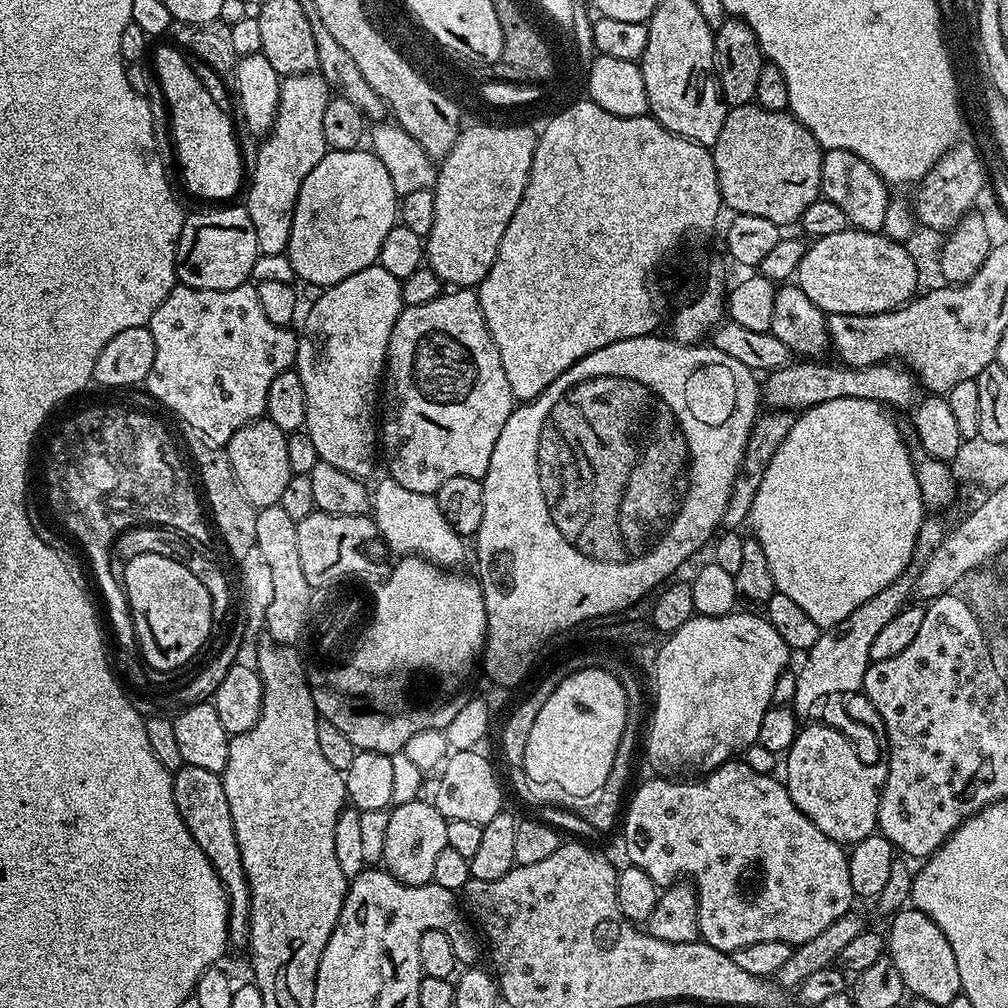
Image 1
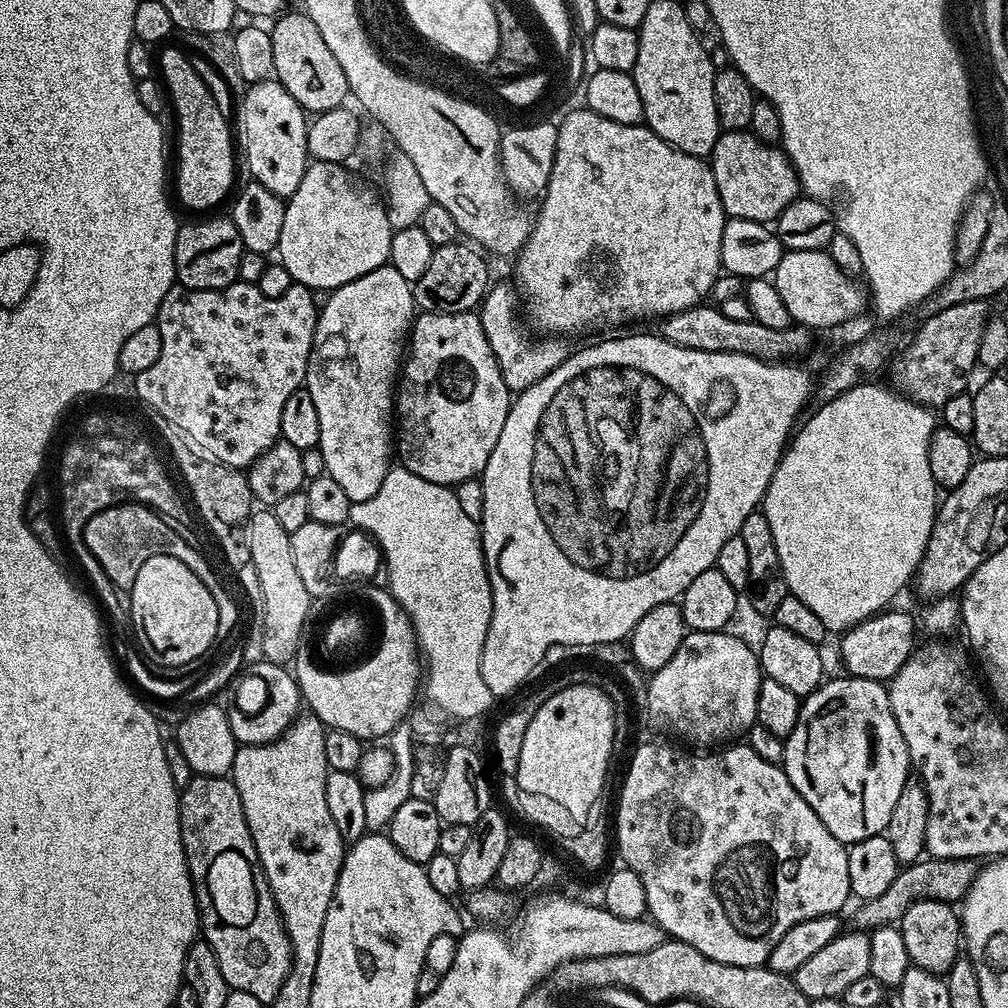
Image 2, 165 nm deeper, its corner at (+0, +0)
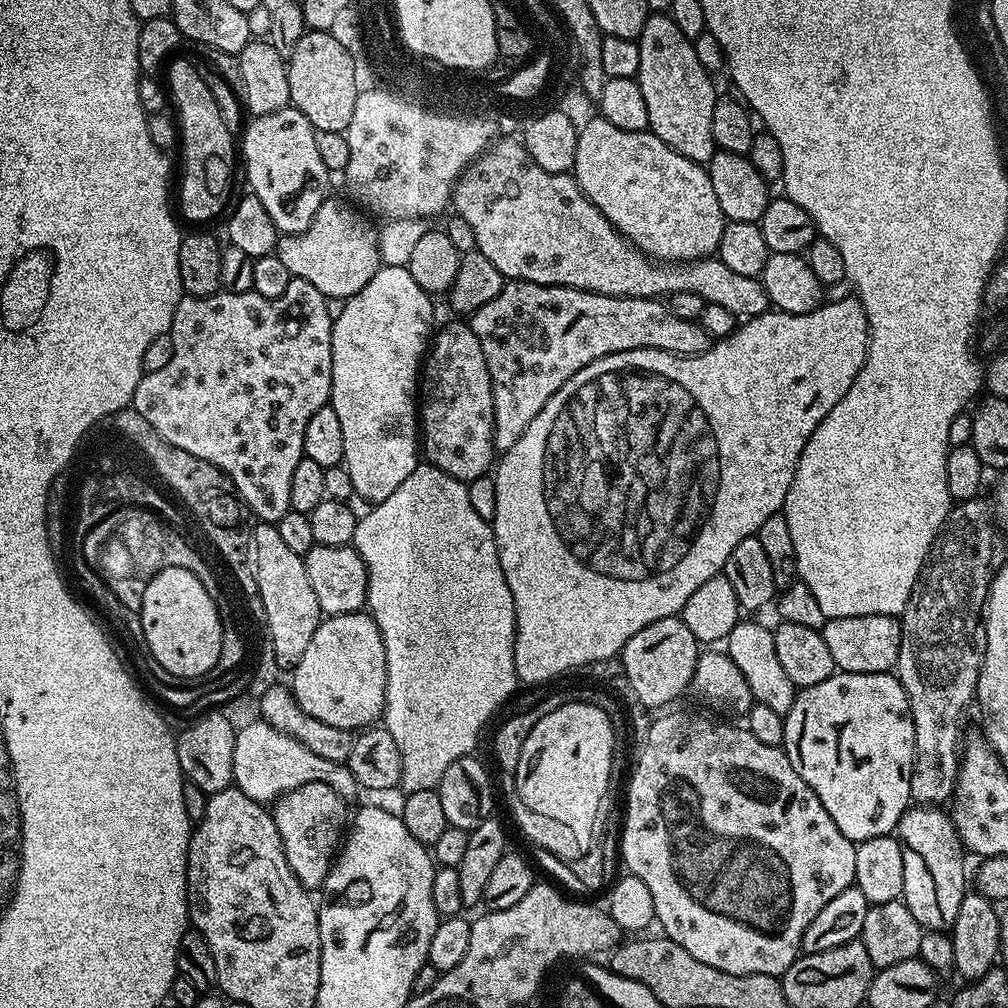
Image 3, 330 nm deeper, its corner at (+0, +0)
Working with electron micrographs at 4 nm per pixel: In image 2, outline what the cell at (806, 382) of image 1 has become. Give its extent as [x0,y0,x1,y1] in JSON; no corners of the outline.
[890,300,990,406]

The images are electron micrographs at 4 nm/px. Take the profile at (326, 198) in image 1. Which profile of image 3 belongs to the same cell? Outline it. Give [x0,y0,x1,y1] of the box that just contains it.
[275,199,382,302]

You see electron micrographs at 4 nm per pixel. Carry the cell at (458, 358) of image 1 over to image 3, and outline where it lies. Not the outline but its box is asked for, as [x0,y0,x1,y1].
[418,324,494,482]

